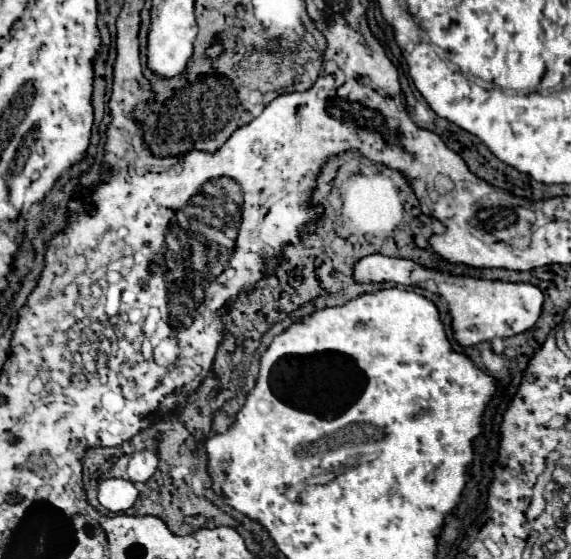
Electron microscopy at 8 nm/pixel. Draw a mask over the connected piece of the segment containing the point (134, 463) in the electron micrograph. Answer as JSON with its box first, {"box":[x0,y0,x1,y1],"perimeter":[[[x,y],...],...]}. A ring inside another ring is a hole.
{"box":[127,446,159,484],"perimeter":[[[151,446],[151,448],[145,448],[141,452],[135,452],[129,460],[129,466],[127,466],[127,474],[129,474],[129,480],[133,484],[139,484],[139,482],[147,482],[155,473],[159,463],[159,454],[157,454],[157,446]]]}

